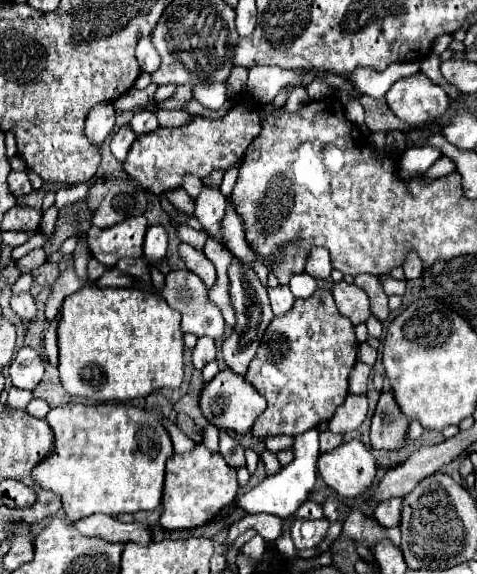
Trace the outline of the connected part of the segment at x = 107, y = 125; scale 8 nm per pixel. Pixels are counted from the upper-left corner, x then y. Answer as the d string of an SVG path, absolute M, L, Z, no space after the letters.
M111 102L97 104L85 120L85 136L91 140L91 144L95 144L99 148L103 144L103 140L111 134L113 126L115 126L113 104Z

